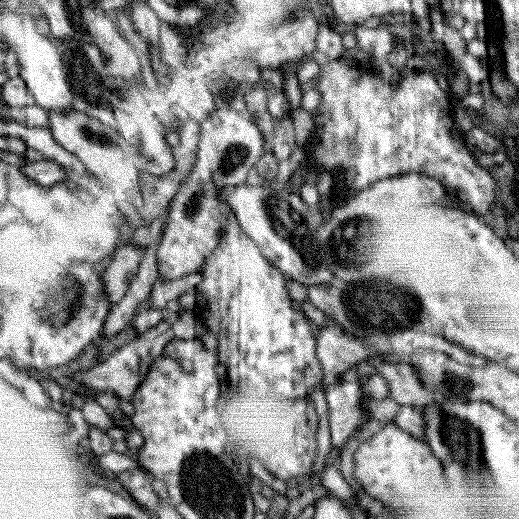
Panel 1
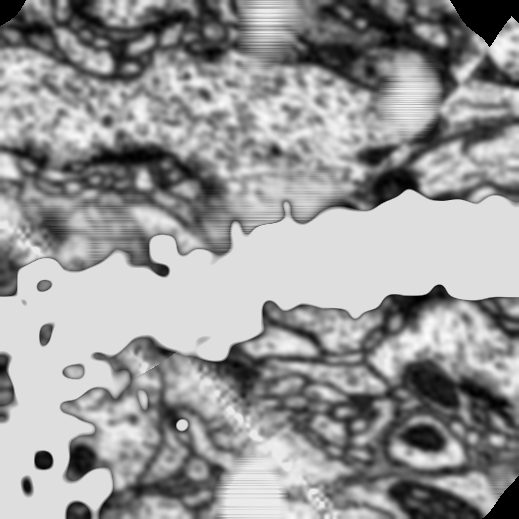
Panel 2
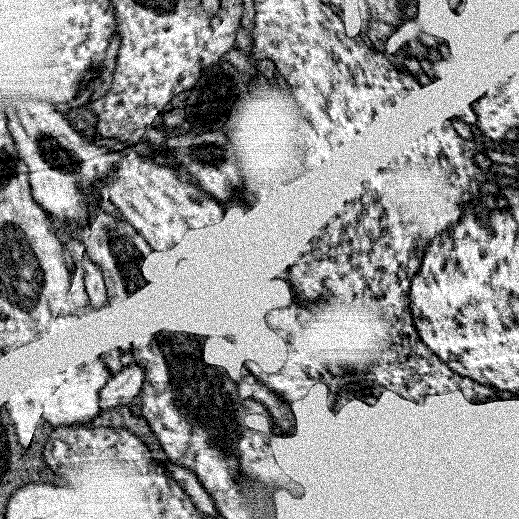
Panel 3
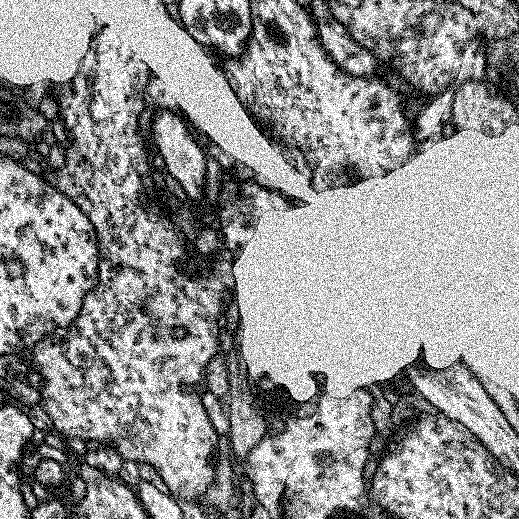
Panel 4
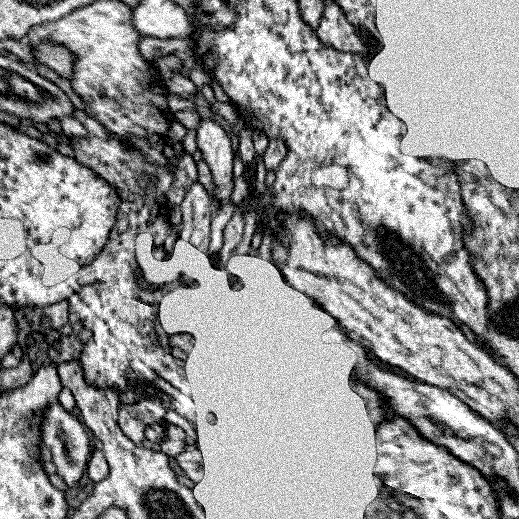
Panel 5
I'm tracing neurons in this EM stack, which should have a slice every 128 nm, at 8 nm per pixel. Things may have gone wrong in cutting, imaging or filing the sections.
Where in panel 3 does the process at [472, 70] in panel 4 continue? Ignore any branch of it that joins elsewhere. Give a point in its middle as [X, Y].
[123, 387]

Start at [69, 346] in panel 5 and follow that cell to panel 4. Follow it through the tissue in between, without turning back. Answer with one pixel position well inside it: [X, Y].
[21, 391]

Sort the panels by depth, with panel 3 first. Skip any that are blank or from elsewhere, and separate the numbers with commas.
3, 4, 5, 2, 1

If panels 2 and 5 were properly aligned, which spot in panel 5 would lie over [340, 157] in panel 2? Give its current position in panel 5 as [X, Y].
[395, 251]

